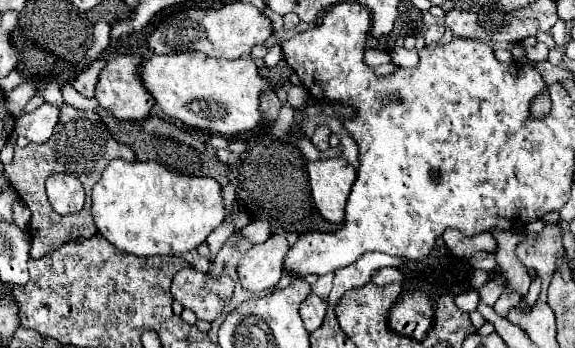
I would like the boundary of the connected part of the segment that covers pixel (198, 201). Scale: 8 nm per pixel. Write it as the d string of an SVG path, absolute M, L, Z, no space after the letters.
M113 160L93 186L91 214L99 234L115 248L135 256L187 254L207 240L225 220L221 186L213 178L193 178L167 170L159 162Z

